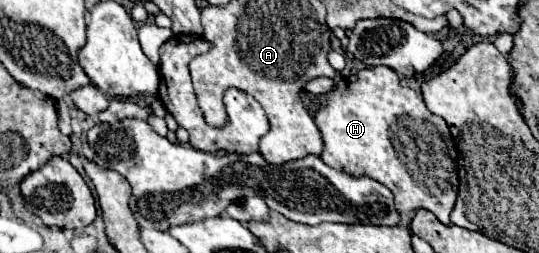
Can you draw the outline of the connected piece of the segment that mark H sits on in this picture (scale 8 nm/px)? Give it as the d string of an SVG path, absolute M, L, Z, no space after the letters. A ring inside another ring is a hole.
M366 67L350 77L342 77L338 85L332 89L328 97L328 105L318 109L314 115L314 121L322 133L324 139L324 151L322 161L338 171L346 171L352 177L372 177L378 183L386 185L394 193L396 209L400 213L416 211L416 209L428 209L432 211L444 225L450 223L450 213L456 205L458 197L458 149L450 135L448 123L440 117L428 111L422 93L414 91L410 87L400 85L400 77L390 67Z

